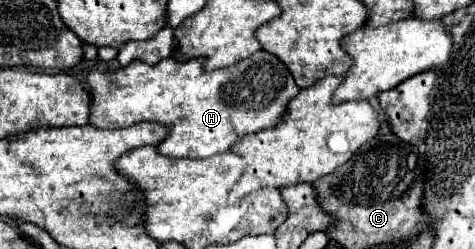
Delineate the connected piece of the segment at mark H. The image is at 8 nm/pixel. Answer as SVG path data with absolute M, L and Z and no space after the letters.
M258 50L250 58L240 60L234 66L206 70L204 58L190 60L174 60L164 58L156 66L144 62L132 62L132 66L120 68L112 74L92 72L88 76L88 86L92 90L92 108L90 108L90 124L100 128L126 128L138 122L160 122L170 128L170 134L160 142L158 150L166 156L176 158L208 158L214 154L228 152L238 138L260 132L266 128L274 128L284 120L288 102L300 92L296 82L286 68L286 64L266 50Z

